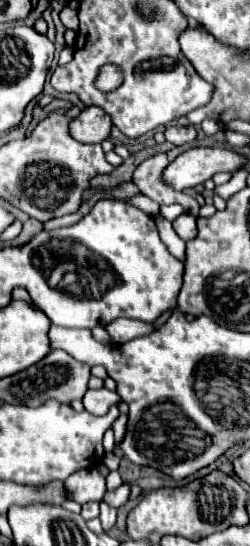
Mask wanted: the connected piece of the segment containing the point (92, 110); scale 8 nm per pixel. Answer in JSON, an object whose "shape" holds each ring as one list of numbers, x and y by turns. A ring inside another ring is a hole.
{"shape":[[100,106,84,108,78,114,78,118,70,122,70,134,74,134,78,142,86,142,86,144,96,144,106,140,110,136,110,128,112,128,112,120]]}

